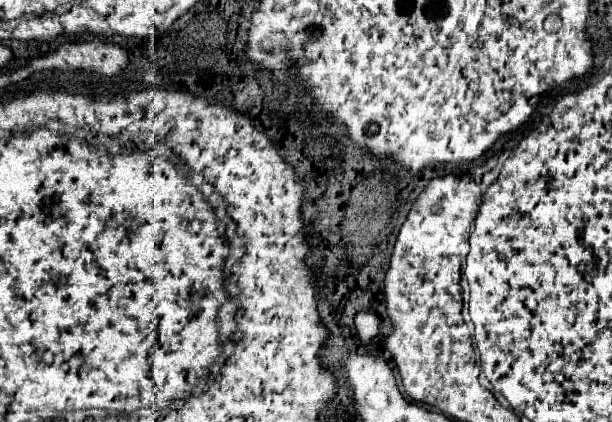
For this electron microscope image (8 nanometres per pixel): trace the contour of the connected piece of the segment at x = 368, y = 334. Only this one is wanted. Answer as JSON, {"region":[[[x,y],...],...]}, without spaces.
{"region":[[[358,311],[356,313],[356,319],[354,319],[354,323],[356,323],[356,329],[358,329],[358,335],[360,335],[360,341],[366,345],[366,347],[370,347],[370,341],[378,335],[378,317],[374,317],[374,315],[370,315],[368,311]]]}

